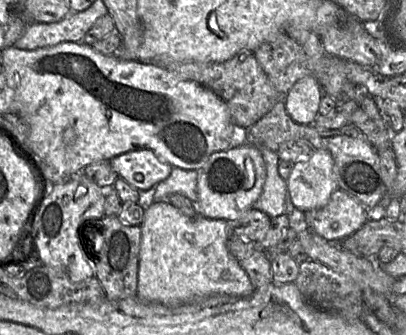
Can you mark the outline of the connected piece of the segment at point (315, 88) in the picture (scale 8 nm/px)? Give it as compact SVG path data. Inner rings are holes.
M306 76L295 83L284 98L284 104L291 119L303 125L312 125L319 115L323 97L320 84L313 76Z

